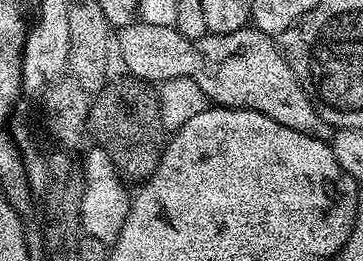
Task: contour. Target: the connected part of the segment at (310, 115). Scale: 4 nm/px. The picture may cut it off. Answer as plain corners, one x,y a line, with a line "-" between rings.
141,19
129,25
121,26
116,33
116,53
122,56
131,78
147,83
161,83
168,79
187,77
200,83
200,91
204,91
207,102
224,109
251,109
260,115
268,115
268,119
276,119
276,123
284,123
284,127
292,127
292,131
300,131
304,135
312,135
316,139
329,142
332,126
323,119
318,106
310,98
306,88
298,82
292,67
286,62
277,43
259,29
247,27
240,31
232,31
228,35
207,33
206,36
193,41
180,31
170,26
153,26

